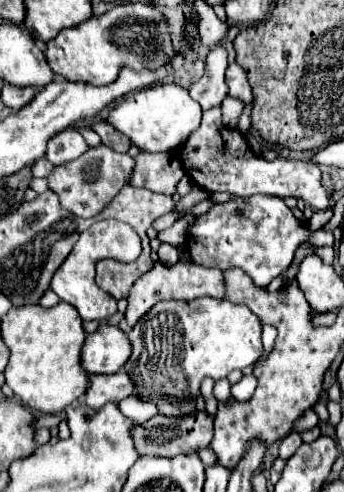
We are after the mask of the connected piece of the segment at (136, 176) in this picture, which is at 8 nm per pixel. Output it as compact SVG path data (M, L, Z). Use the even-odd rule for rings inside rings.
M140 153L130 177L130 185L144 187L154 193L174 195L176 183L184 175L184 165L178 153Z

